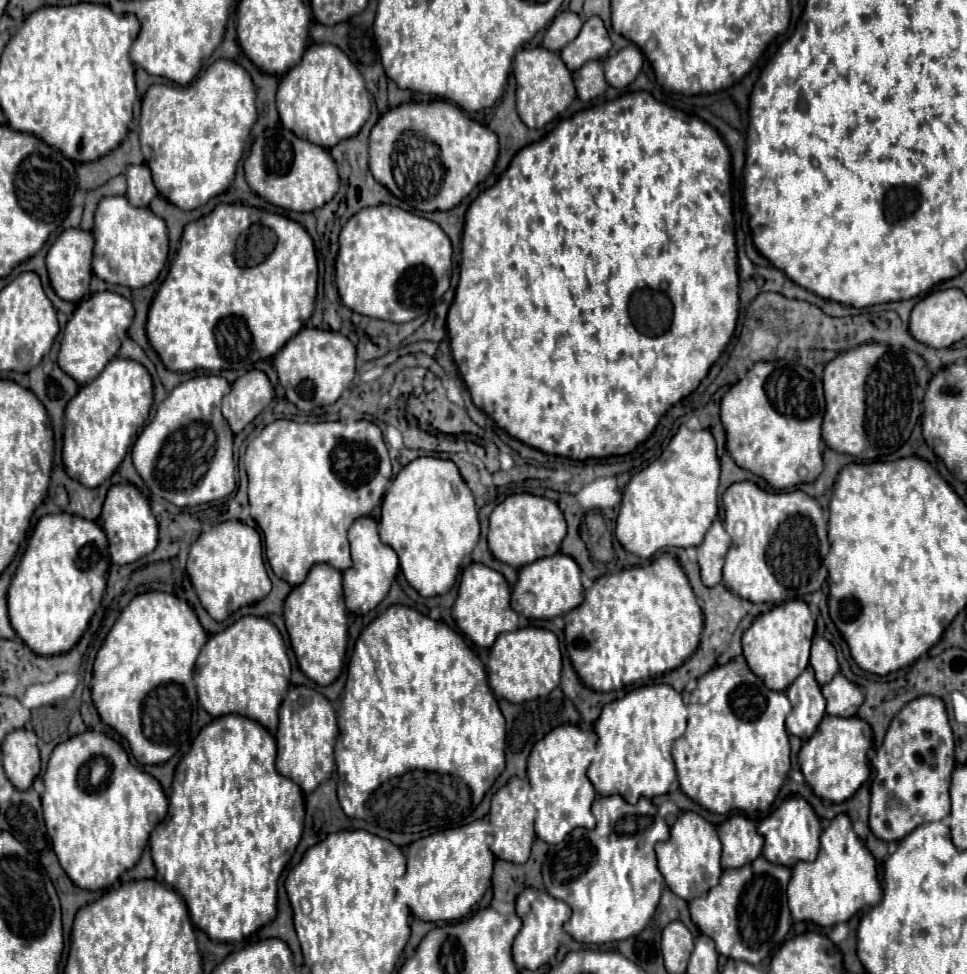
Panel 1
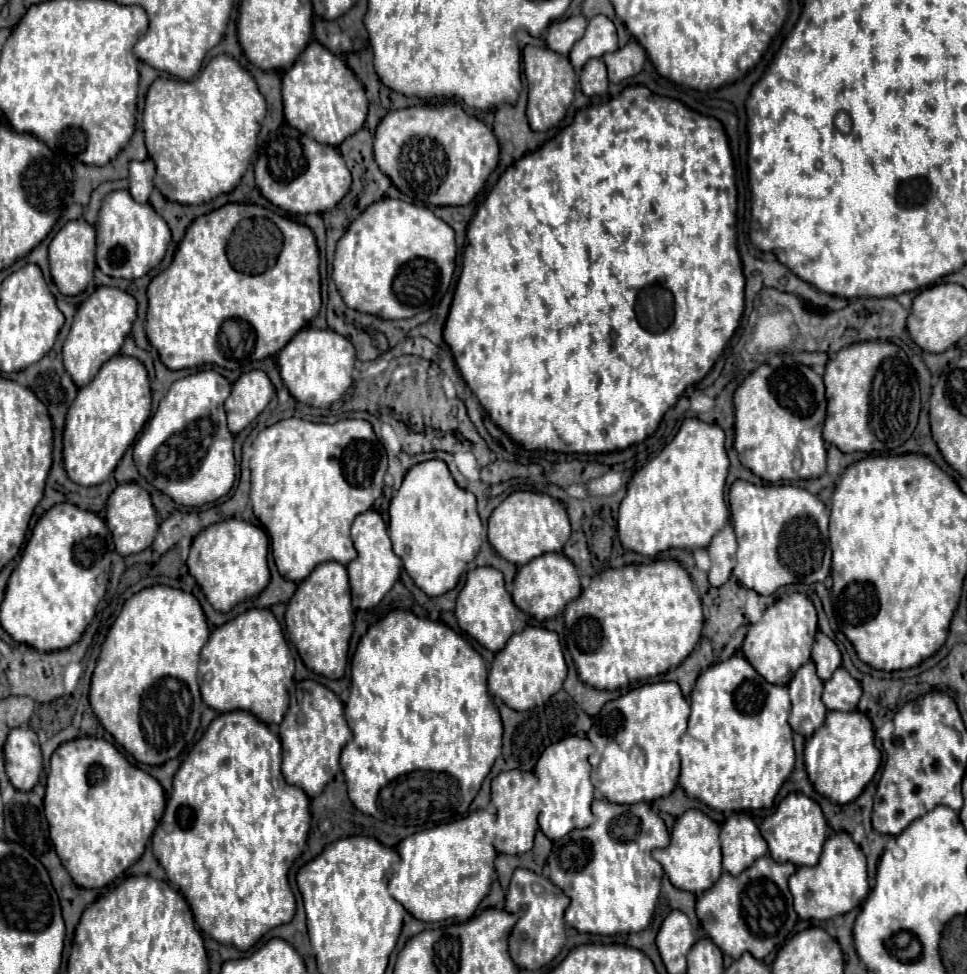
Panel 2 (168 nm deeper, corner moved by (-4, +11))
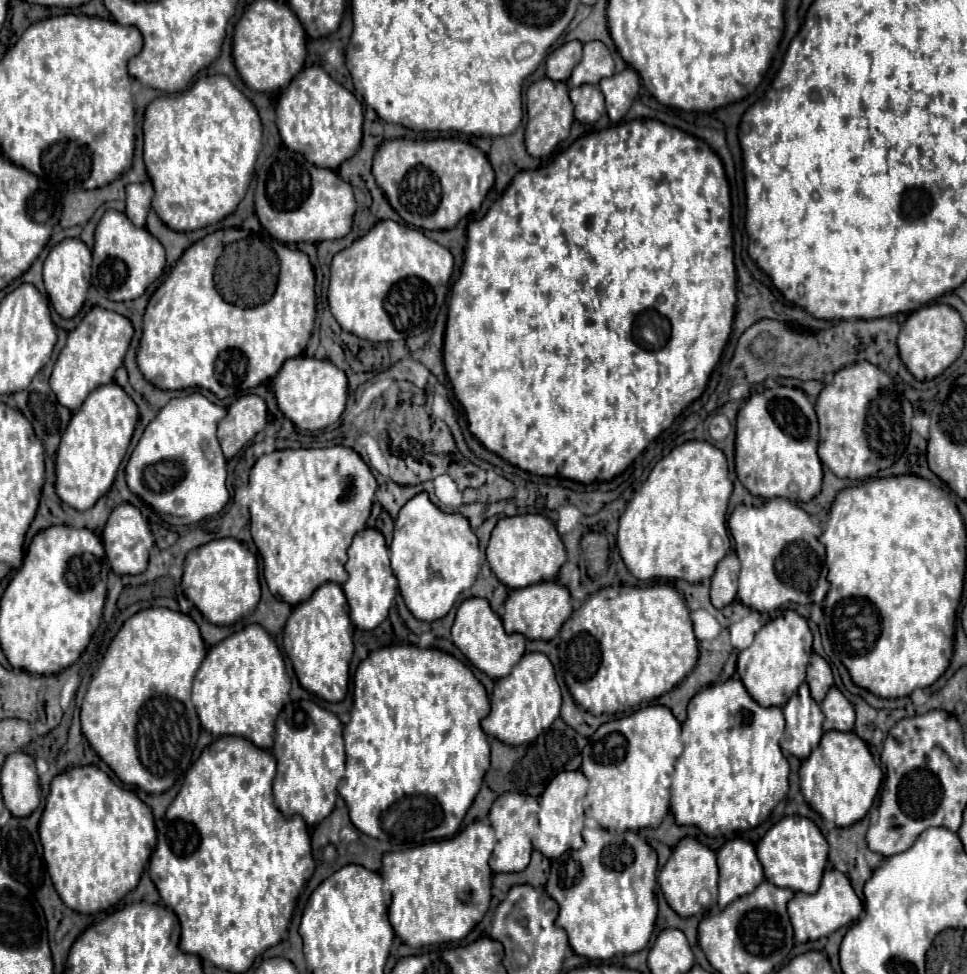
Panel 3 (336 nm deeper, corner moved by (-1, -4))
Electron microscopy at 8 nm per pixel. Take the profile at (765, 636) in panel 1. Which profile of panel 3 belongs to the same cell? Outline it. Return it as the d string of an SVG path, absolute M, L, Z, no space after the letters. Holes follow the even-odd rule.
M786 611L766 623L754 637L754 643L738 653L738 675L744 687L762 703L762 707L784 707L790 695L806 679L806 667L812 655L812 633L802 615Z

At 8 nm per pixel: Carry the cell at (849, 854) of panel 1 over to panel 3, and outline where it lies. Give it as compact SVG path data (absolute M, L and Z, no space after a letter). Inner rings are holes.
M826 869L822 877L822 885L816 893L796 893L788 903L788 915L794 927L794 937L798 943L814 941L820 937L828 937L844 925L854 923L864 911L862 901L858 899L850 879L846 873L836 869Z

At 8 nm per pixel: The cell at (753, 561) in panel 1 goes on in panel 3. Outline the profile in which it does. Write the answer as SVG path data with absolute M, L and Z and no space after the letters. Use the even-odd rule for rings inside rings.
M770 499L760 507L738 505L728 518L728 530L736 545L736 555L740 559L740 579L738 579L738 597L746 607L752 607L760 613L770 613L782 603L822 603L828 593L826 581L826 553L820 543L822 529L820 525L796 503L788 499Z

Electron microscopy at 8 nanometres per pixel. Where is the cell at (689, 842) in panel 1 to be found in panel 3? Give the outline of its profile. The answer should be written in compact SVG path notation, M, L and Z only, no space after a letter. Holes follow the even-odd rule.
M684 837L672 849L672 855L670 855L668 863L660 871L658 883L660 883L660 889L662 889L668 905L680 917L690 917L690 915L708 911L716 903L716 895L718 895L718 865L716 865L716 853L710 847L706 847L704 843L700 843L698 839ZM700 889L708 889L712 893L712 901L706 907L698 901L698 891Z

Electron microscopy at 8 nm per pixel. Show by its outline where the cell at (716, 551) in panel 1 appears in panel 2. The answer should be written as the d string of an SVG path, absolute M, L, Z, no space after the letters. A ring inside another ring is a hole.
M727 524L709 544L707 548L709 558L711 558L711 570L709 570L709 582L711 586L719 588L723 586L731 572L733 572L733 564L735 564L735 552L737 552L737 540L733 534L733 526Z

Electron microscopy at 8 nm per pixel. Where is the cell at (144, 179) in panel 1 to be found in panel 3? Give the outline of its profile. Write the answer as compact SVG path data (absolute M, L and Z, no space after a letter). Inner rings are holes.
M150 181L126 185L126 211L124 213L134 225L142 227L146 223L152 195L154 195L154 187Z

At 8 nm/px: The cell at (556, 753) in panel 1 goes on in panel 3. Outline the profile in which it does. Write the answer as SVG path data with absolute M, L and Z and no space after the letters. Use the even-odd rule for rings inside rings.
M562 771L558 773L544 789L540 795L540 831L532 839L534 847L548 859L558 859L568 849L582 849L584 839L582 839L582 829L584 829L584 807L582 799L588 789L588 779L586 775L578 771Z

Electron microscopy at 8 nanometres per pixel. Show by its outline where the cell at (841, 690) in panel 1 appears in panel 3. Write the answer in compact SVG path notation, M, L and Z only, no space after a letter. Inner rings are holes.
M832 687L822 701L822 713L826 715L824 721L824 731L838 729L838 731L852 731L854 729L854 707L852 703L842 695L838 687Z

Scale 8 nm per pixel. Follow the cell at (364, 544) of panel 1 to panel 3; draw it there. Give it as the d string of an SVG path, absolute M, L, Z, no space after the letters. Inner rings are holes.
M362 529L360 533L356 533L352 545L348 547L346 571L350 577L342 585L342 589L344 589L344 595L348 599L350 621L358 629L364 629L364 631L376 629L386 619L390 603L394 601L394 595L398 589L396 575L390 567L388 547L386 547L386 541L378 529Z

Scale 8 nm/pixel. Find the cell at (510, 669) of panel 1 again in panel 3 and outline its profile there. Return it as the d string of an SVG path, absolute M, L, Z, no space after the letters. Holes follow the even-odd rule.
M524 653L510 675L496 681L490 697L490 713L482 719L482 729L502 743L526 743L536 739L560 715L560 685L554 667L544 653Z

